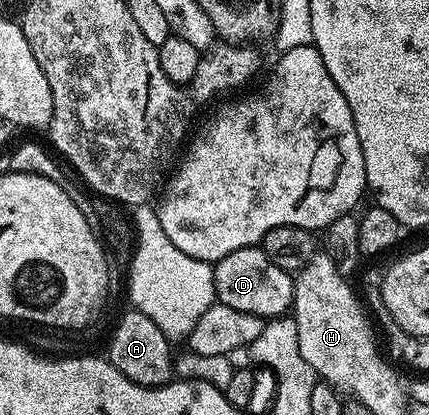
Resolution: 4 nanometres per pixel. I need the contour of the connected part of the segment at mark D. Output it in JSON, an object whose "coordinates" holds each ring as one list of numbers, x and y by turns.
{"coordinates":[[262,246,237,249,214,264,215,298,241,313,253,313,264,321,283,317,292,310,295,284,288,272,277,269,269,257,265,257]]}

